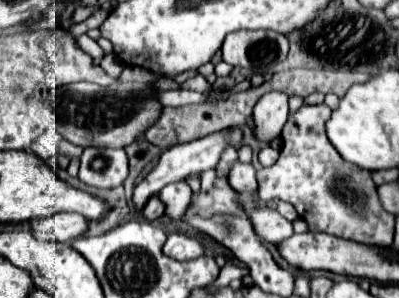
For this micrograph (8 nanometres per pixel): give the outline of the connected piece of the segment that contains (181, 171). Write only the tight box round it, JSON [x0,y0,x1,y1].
[132,129,242,211]

